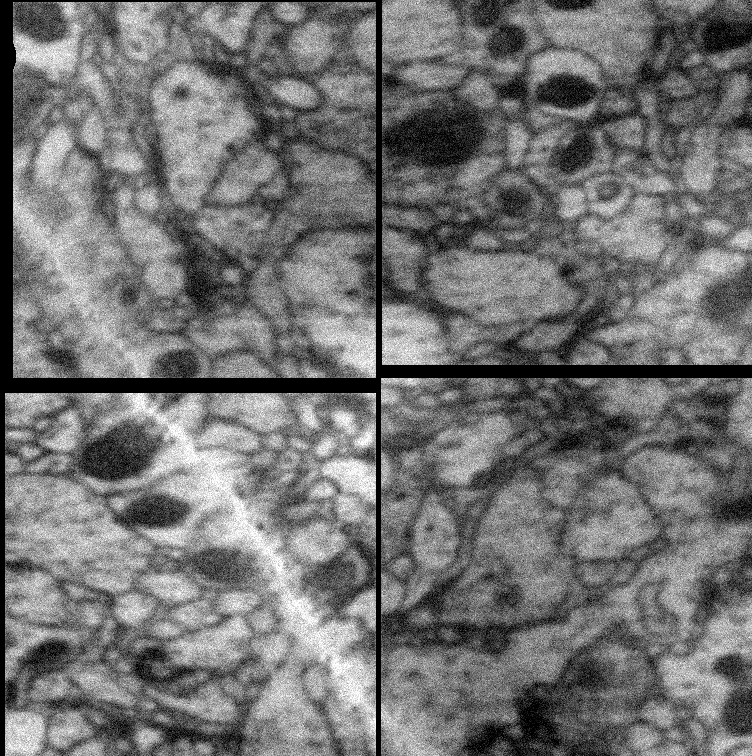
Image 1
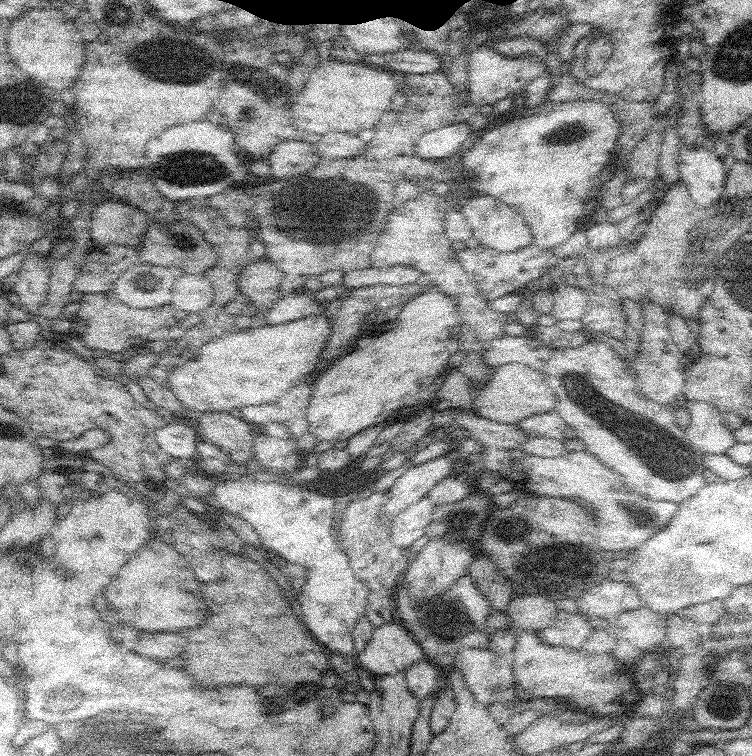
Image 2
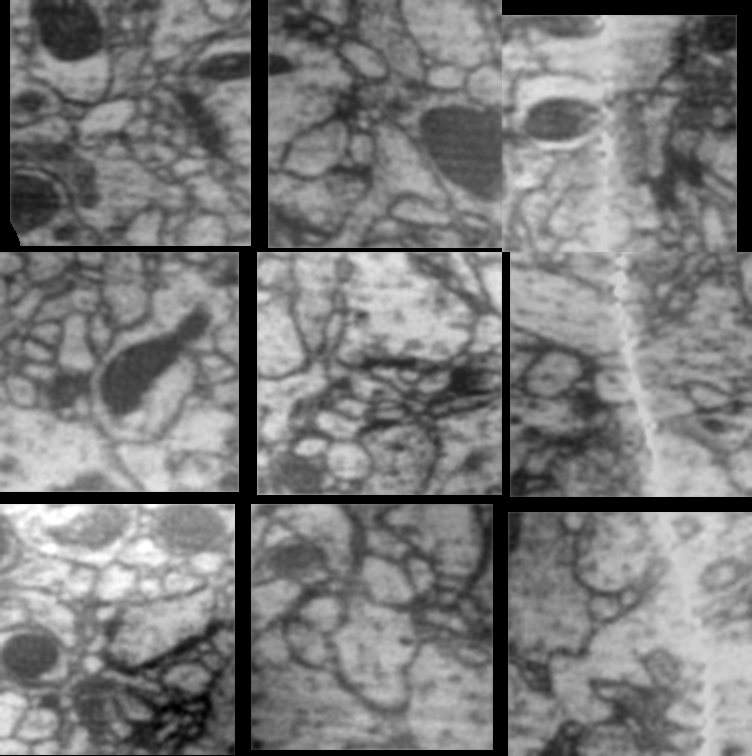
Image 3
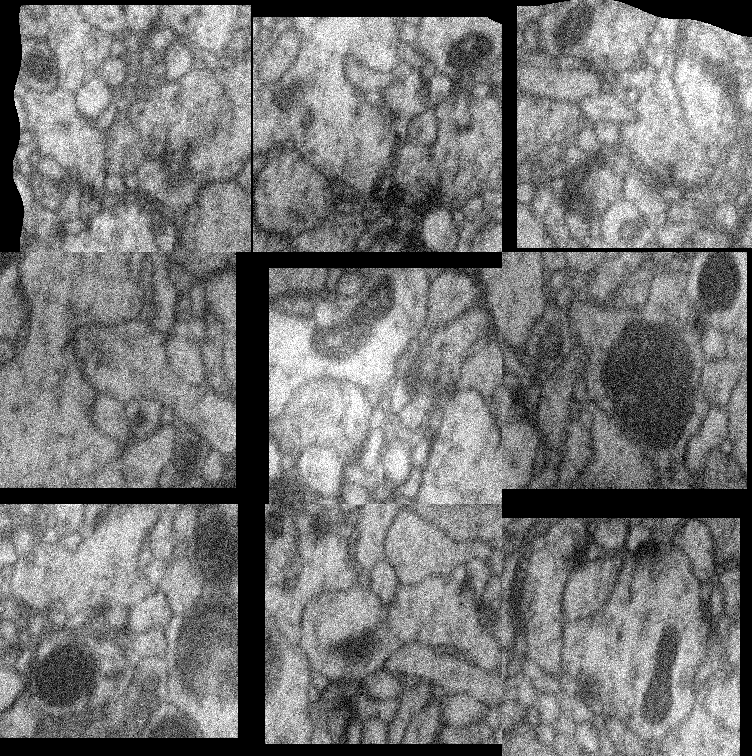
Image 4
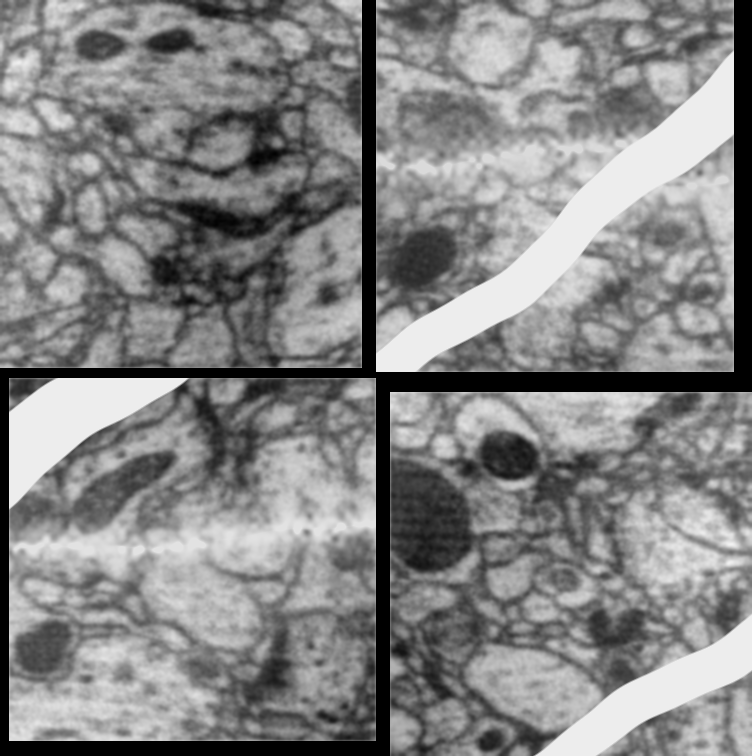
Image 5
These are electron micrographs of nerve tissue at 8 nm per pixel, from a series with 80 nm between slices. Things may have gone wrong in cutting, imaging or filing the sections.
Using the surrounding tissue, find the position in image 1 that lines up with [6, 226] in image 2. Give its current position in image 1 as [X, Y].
[725, 130]

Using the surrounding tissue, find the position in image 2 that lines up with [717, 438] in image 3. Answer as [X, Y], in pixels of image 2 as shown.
[70, 482]

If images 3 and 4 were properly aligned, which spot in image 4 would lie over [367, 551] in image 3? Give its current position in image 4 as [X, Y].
[207, 382]

